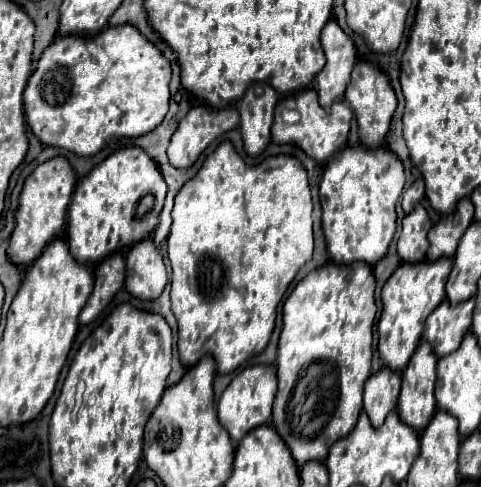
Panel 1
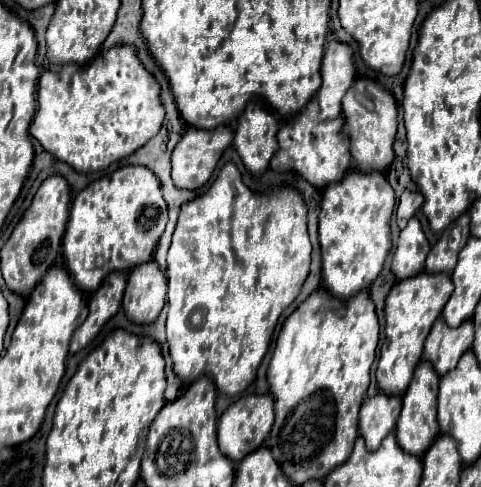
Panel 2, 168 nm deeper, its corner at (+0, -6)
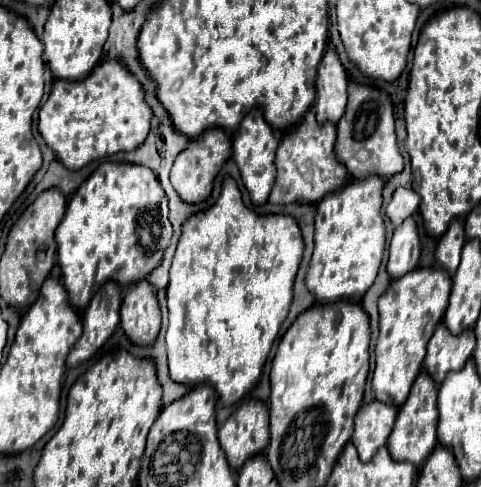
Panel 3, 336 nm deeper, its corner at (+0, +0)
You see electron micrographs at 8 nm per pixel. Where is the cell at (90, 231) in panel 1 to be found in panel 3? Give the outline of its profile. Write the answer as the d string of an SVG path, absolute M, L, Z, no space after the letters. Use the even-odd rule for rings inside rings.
M114 162L100 164L88 178L88 182L84 182L76 190L56 230L62 282L64 288L68 290L72 306L86 308L94 292L108 280L128 286L146 278L160 264L162 254L170 242L170 236L172 226L168 222L168 198L162 186L158 186L158 178L154 178L154 172L138 164L114 164Z

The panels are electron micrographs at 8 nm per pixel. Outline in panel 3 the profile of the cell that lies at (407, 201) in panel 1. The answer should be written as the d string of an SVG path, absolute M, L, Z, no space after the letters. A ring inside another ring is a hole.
M398 188L386 208L386 214L392 220L392 224L398 226L418 210L418 204L420 204L420 196L412 188Z

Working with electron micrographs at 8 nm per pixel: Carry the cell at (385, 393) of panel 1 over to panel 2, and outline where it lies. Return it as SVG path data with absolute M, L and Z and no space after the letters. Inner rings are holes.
M376 394L374 398L366 398L360 408L360 426L358 432L366 440L366 448L374 452L380 442L394 430L400 412L398 396Z

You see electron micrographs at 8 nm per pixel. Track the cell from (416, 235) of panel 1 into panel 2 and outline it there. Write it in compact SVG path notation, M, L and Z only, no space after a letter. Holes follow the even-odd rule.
M410 218L406 228L400 232L394 258L392 272L398 280L416 276L424 268L424 260L430 252L430 244L422 232L422 226L416 218Z

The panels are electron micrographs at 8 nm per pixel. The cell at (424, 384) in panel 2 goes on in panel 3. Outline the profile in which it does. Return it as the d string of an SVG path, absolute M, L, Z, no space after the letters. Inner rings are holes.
M420 372L412 384L408 400L400 406L394 430L388 438L388 450L394 460L408 460L420 468L426 462L426 458L430 456L430 452L436 448L436 444L438 444L438 438L436 438L436 428L438 428L436 394L438 394L438 384L430 378L430 374Z

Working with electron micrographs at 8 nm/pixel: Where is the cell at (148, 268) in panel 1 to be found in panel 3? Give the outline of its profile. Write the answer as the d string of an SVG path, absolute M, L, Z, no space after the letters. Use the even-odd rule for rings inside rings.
M146 278L126 290L120 318L120 326L132 342L144 346L156 340L160 330L160 306L156 288Z

